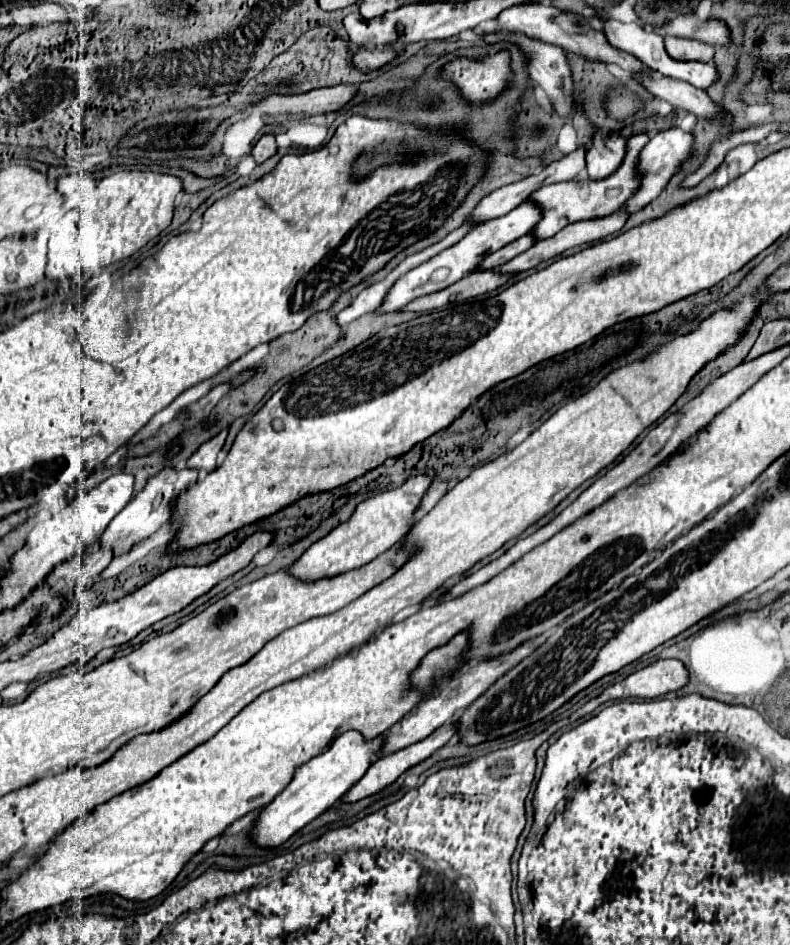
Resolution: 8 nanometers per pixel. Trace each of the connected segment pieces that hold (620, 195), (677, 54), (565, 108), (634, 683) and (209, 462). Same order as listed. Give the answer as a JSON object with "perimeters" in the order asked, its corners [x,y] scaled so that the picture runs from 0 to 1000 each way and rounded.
{"perimeters":[[[[810,141],[795,147],[792,153],[792,170],[787,172],[787,179],[777,183],[777,187],[767,187],[767,192],[742,192],[742,196],[727,196],[727,192],[716,194],[701,194],[691,196],[681,202],[676,202],[671,208],[676,213],[686,213],[686,221],[691,221],[691,230],[676,240],[676,251],[694,253],[704,249],[709,242],[727,234],[737,234],[739,230],[767,230],[777,223],[782,223],[813,196],[813,183],[810,183],[810,160],[823,149],[820,141]]],[[[841,39],[843,54],[858,65],[899,65],[904,60],[904,50],[861,39]]],[[[625,33],[625,35],[618,35],[613,39],[615,43],[625,46],[625,43],[633,43],[633,41],[643,41],[648,46],[656,46],[668,58],[671,58],[671,81],[676,88],[681,88],[699,113],[701,113],[701,120],[711,126],[719,126],[724,124],[727,120],[727,113],[729,113],[729,107],[727,107],[727,86],[724,86],[724,75],[722,75],[722,69],[719,69],[719,56],[711,52],[711,50],[701,50],[701,48],[694,48],[694,46],[686,46],[686,43],[678,43],[678,41],[666,41],[663,37],[651,37],[651,35],[641,35],[641,33]]],[[[833,697],[830,702],[818,704],[815,708],[803,710],[792,719],[772,725],[757,738],[747,740],[732,757],[739,759],[749,754],[757,746],[772,740],[795,740],[795,738],[835,738],[846,731],[856,731],[871,723],[871,710],[863,699],[858,697]]],[[[286,454],[278,456],[273,462],[268,462],[266,467],[261,467],[261,471],[253,471],[251,477],[235,488],[238,496],[248,496],[248,498],[261,498],[268,501],[273,496],[273,481],[278,479],[284,467],[286,467]]]]}

